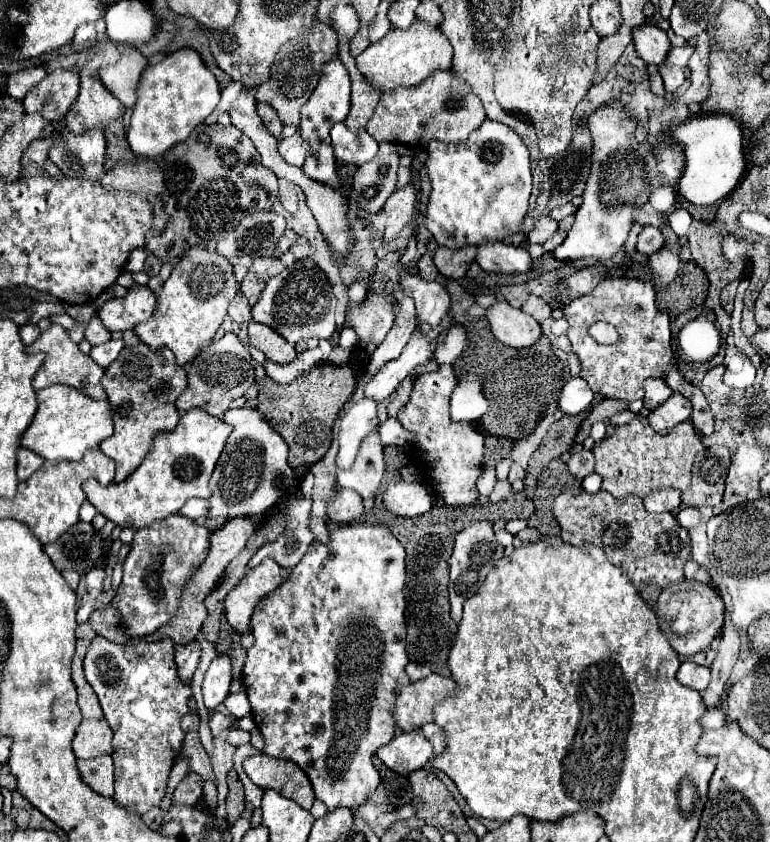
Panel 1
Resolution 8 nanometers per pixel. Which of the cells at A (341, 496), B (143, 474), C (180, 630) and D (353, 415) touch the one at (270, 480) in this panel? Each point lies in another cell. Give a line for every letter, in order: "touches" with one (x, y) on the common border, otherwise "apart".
A: apart
B: touches (212, 469)
C: touches (238, 516)
D: apart

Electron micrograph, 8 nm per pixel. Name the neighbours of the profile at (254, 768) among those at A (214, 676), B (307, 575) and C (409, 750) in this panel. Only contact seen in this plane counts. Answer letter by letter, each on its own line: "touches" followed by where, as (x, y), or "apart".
A: apart
B: touches (297, 765)
C: apart

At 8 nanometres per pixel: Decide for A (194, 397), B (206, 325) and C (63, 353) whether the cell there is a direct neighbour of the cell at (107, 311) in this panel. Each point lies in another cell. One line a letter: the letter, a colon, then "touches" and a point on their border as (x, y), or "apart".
A: apart
B: touches (150, 315)
C: apart

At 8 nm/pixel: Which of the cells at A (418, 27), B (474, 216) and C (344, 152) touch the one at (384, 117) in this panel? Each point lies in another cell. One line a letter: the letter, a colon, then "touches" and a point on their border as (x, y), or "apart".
A: touches (419, 82)
B: touches (455, 142)
C: touches (371, 136)

